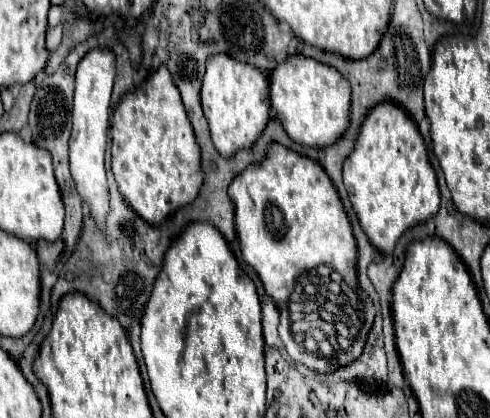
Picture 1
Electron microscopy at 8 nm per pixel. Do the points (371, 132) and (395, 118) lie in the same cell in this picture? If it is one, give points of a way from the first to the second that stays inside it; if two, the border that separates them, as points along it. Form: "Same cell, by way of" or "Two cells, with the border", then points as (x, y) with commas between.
Same cell, by way of (380, 124)

